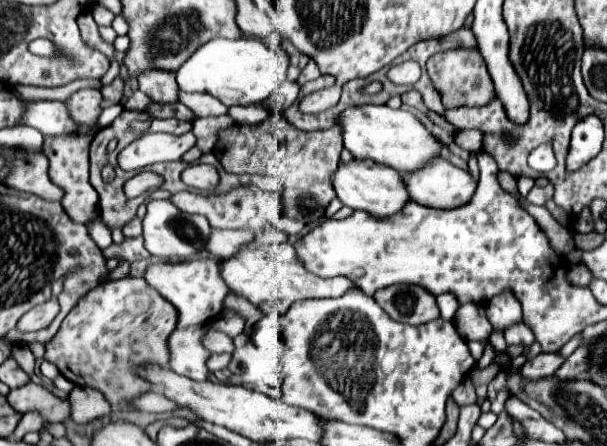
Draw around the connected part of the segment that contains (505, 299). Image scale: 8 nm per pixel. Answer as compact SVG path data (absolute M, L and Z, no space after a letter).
M501 292L499 296L493 296L487 306L487 318L493 324L493 328L509 328L517 322L521 322L521 304L515 300L513 292Z

